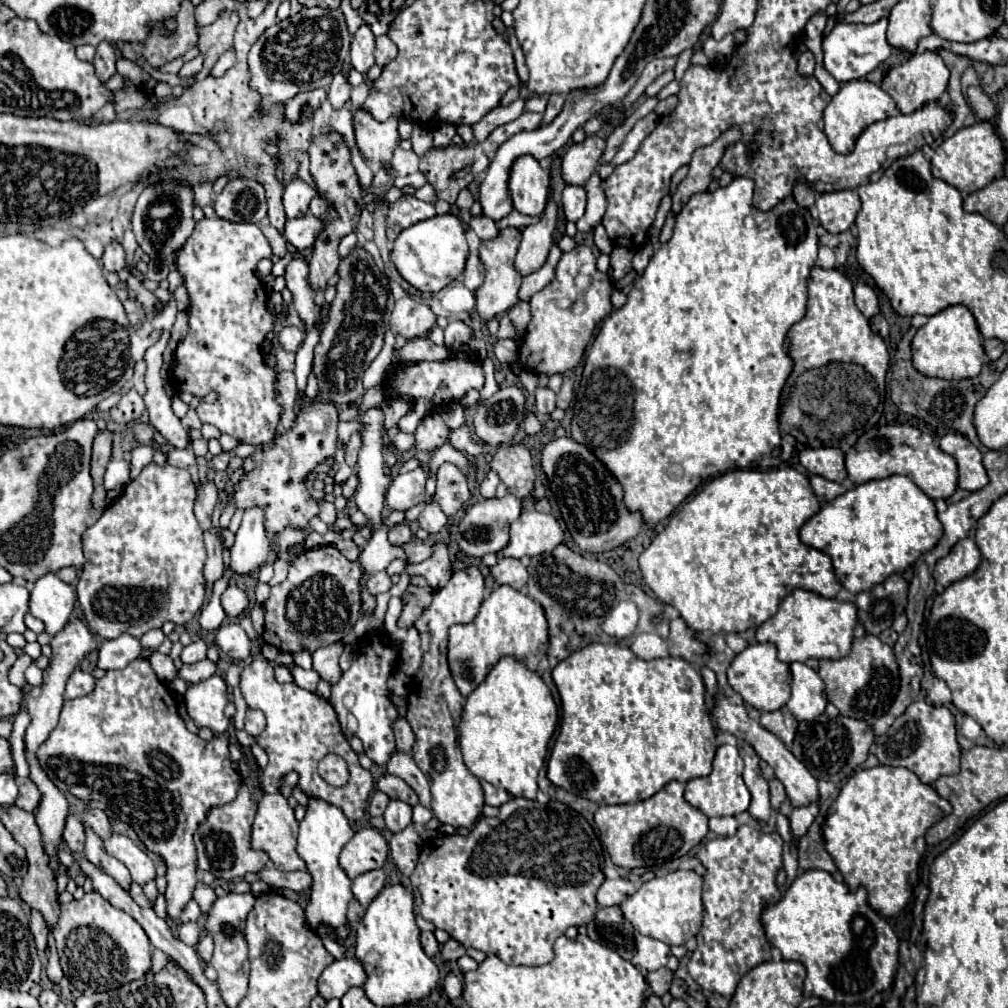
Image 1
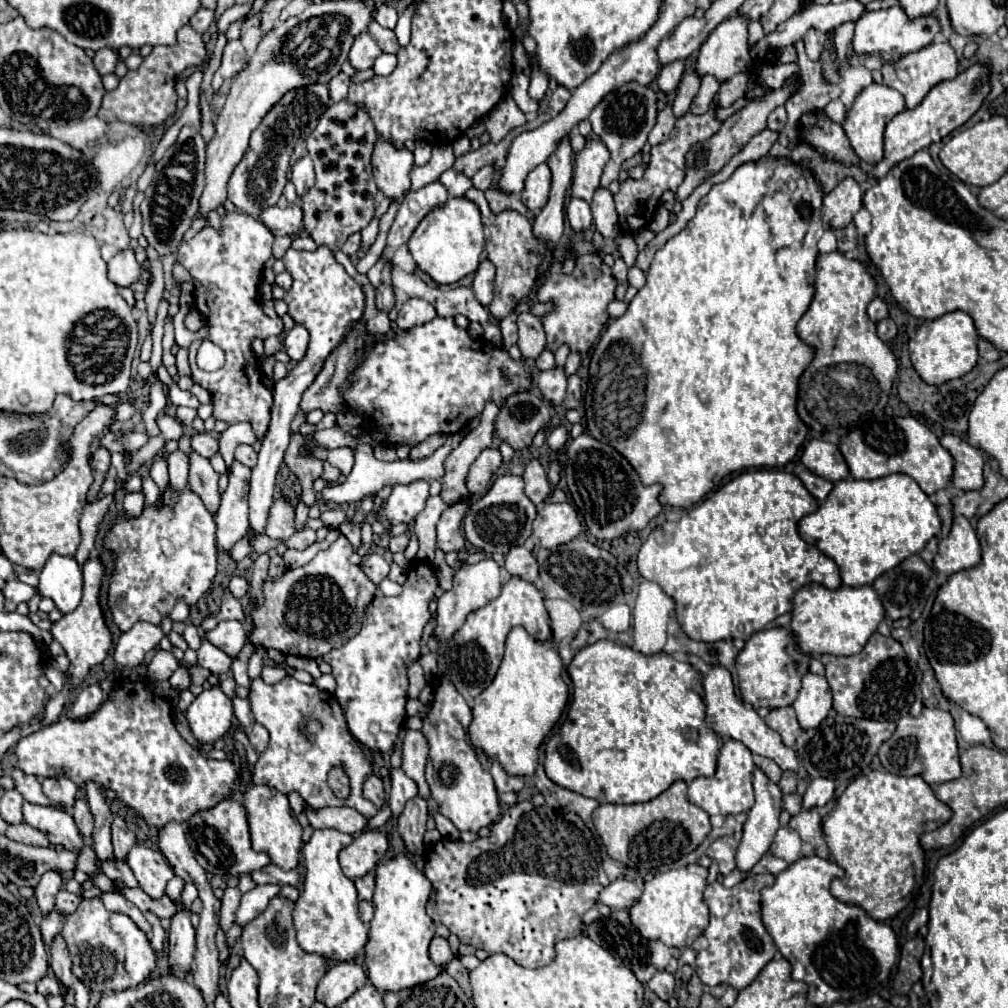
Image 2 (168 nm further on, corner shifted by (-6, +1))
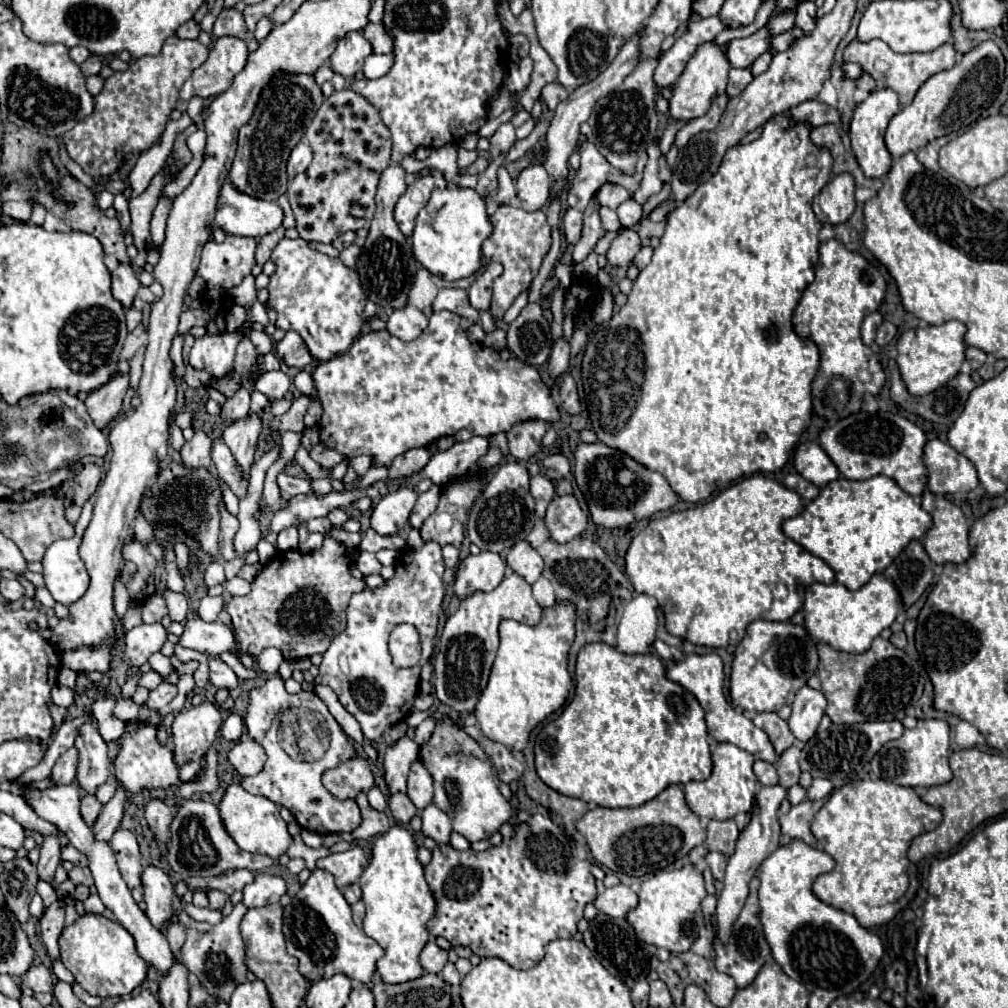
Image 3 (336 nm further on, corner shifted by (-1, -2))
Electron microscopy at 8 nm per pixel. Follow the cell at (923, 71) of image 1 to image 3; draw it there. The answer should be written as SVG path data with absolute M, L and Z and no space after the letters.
M853 39L845 51L843 51L843 59L845 61L857 61L865 67L865 71L877 81L877 87L889 87L893 89L897 95L899 95L899 101L901 105L909 105L915 97L915 93L919 91L919 87L935 73L939 71L945 71L945 69L951 69L957 61L957 51L953 47L953 43L943 43L941 47L937 47L935 51L929 51L929 53L909 53L909 55L899 55L899 53L893 53L889 49L887 43L883 43L881 39L871 39L867 43L859 41L859 39Z

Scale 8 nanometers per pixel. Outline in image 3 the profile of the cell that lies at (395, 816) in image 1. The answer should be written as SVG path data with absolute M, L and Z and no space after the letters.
M403 735L393 745L387 747L385 759L383 759L383 771L385 781L389 785L389 793L405 793L407 791L407 773L413 761L419 759L419 745Z

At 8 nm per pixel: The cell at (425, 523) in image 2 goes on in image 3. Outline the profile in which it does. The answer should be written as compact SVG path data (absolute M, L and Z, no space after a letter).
M431 485L429 491L425 493L419 493L417 497L417 503L411 511L411 517L409 517L409 523L411 527L421 527L421 523L437 509L437 499L439 499L439 493L441 493L441 487L439 485Z

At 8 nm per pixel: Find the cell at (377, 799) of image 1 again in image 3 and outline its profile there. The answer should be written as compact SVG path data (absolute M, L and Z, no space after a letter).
M355 755L349 761L323 773L323 785L337 799L355 799L359 791L369 791L375 785L367 759Z

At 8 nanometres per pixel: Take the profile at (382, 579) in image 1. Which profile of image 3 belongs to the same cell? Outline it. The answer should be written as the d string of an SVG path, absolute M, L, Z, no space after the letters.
M361 553L359 559L355 561L355 565L363 575L373 575L373 573L381 571L381 563L377 561L377 557L373 553Z

